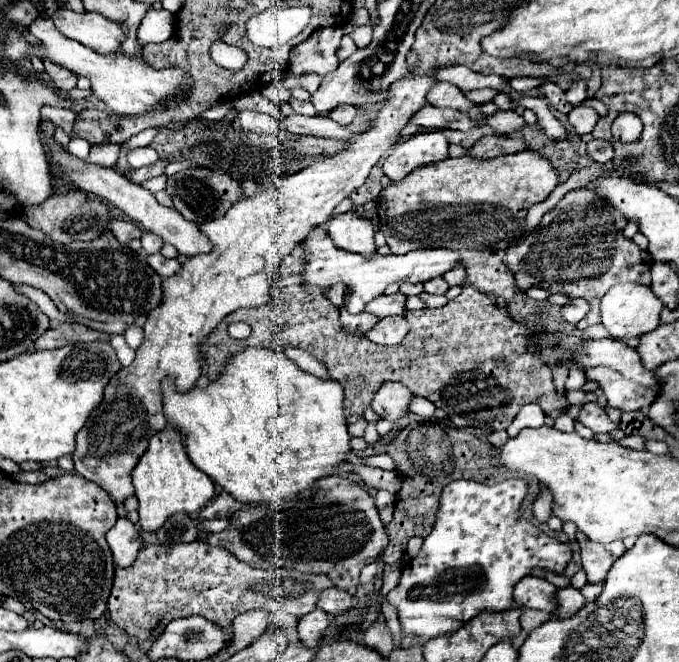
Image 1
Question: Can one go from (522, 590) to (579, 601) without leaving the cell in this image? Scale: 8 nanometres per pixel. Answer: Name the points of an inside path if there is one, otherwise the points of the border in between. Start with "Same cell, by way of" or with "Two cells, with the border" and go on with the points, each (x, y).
Two cells, with the border (551, 614), (555, 611), (555, 608), (557, 607), (557, 589)

